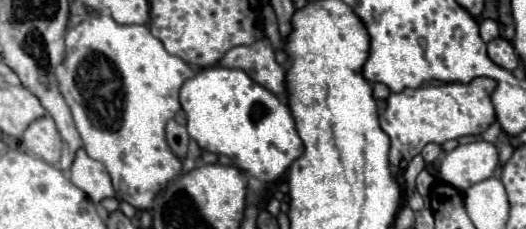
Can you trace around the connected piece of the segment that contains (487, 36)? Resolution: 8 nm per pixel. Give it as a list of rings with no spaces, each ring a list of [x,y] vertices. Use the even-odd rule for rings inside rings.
[[[493,19],[481,21],[479,29],[481,29],[481,39],[483,39],[485,43],[489,43],[489,41],[491,41],[491,39],[495,39],[495,37],[499,37],[499,33],[501,33],[501,29],[499,29],[497,21],[493,21]]]

